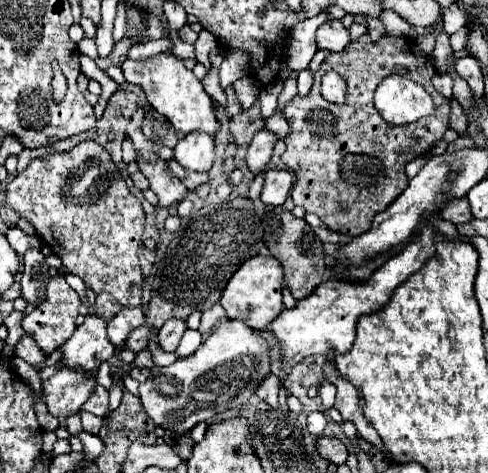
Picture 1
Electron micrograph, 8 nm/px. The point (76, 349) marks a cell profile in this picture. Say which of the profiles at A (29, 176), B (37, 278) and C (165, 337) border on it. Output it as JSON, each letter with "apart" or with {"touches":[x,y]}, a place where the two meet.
{"A":{"touches":[99,316]},"B":"apart","C":"apart"}

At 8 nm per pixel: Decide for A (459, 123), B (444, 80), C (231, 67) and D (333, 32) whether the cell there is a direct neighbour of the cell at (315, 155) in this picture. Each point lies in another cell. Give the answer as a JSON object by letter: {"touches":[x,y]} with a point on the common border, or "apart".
{"A":{"touches":[451,112]},"B":{"touches":[436,89]},"C":"apart","D":{"touches":[340,51]}}

